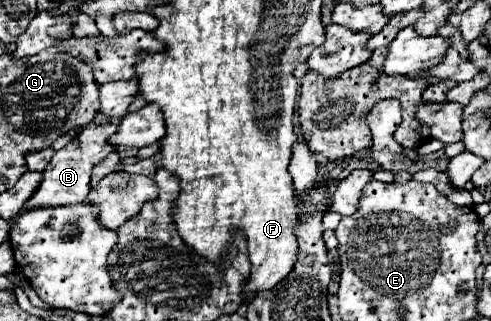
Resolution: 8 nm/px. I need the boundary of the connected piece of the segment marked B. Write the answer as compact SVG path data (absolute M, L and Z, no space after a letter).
M103 122L103 124L87 124L79 130L79 134L59 152L55 152L53 160L49 162L47 170L43 172L43 182L39 186L39 190L29 198L29 202L23 206L21 212L31 210L31 208L39 208L39 206L59 206L59 204L77 204L83 202L83 198L89 194L91 186L91 170L95 164L99 164L107 154L115 152L117 148L111 146L107 142L107 138L111 138L111 134L115 134L117 126L111 122Z

